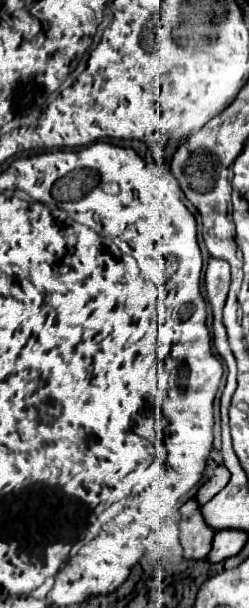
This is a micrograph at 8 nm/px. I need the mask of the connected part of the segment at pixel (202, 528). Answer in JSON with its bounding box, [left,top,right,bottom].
[180,500,214,560]

